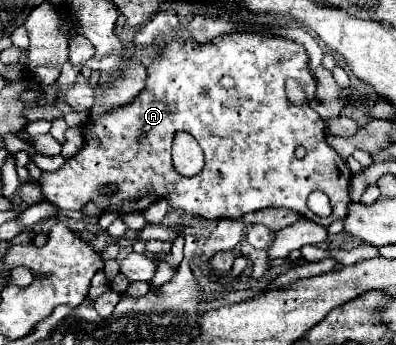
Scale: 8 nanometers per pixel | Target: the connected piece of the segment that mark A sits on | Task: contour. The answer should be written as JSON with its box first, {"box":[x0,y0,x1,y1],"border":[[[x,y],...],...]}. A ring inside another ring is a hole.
{"box":[39,32,351,228],"border":[[[235,32],[217,36],[207,44],[195,40],[181,42],[171,40],[157,56],[155,62],[147,66],[147,84],[135,100],[125,106],[113,108],[101,114],[93,122],[85,122],[83,130],[83,150],[69,158],[59,170],[43,172],[39,184],[51,204],[61,212],[83,212],[87,202],[97,202],[101,212],[143,212],[157,200],[167,200],[169,206],[181,208],[183,212],[199,218],[219,220],[219,218],[241,218],[247,212],[263,208],[289,208],[303,218],[317,222],[327,228],[331,222],[347,216],[349,206],[349,180],[351,170],[345,160],[329,148],[325,142],[323,118],[309,106],[315,94],[315,78],[309,70],[309,58],[303,44],[293,42],[283,36],[255,34],[255,32]],[[231,76],[235,80],[233,88],[223,88],[221,78]],[[285,80],[297,80],[305,90],[305,102],[295,106],[285,94]],[[175,132],[189,132],[201,146],[205,154],[205,166],[199,174],[187,178],[181,176],[171,162],[171,142]],[[303,146],[307,154],[297,160],[295,148]],[[117,184],[115,196],[103,196],[101,186]],[[321,190],[333,202],[333,214],[329,218],[319,218],[307,208],[307,196]]]}

